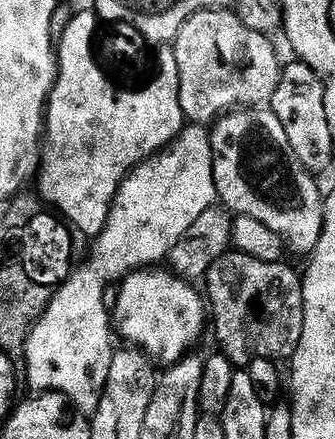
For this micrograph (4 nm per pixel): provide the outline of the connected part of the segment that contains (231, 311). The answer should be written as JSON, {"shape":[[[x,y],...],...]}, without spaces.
{"shape":[[[230,251],[209,267],[205,284],[218,348],[232,365],[246,367],[257,359],[283,363],[295,354],[305,323],[303,278],[287,263],[262,262],[252,255]]]}

